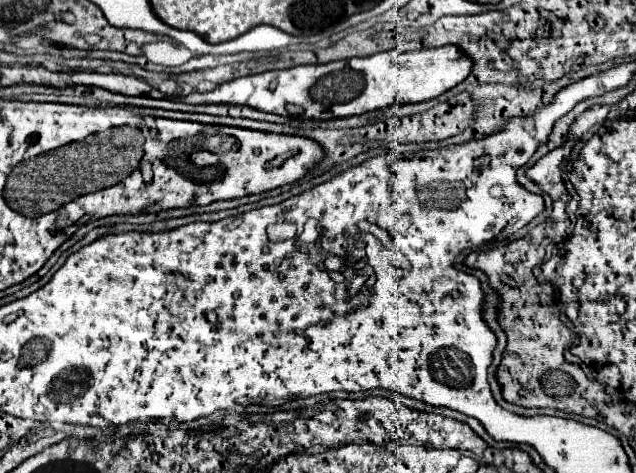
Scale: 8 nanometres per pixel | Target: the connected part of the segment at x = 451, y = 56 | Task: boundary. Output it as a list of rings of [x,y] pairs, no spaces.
[[[443,45],[435,49],[421,49],[413,53],[401,53],[397,49],[381,51],[369,57],[353,59],[353,69],[363,73],[367,89],[361,99],[371,101],[373,109],[385,109],[397,103],[419,103],[427,99],[435,99],[449,91],[451,87],[459,85],[471,71],[473,59],[469,59],[457,45]]]

